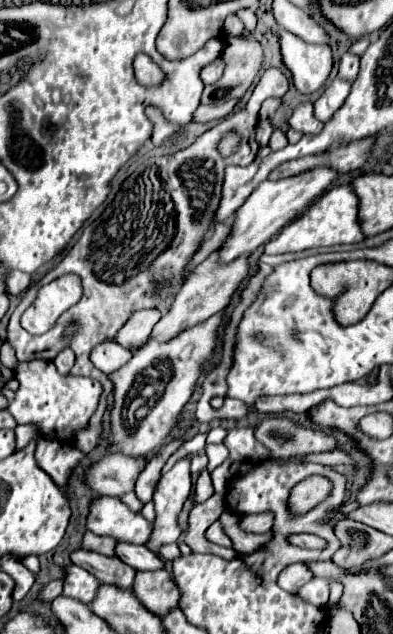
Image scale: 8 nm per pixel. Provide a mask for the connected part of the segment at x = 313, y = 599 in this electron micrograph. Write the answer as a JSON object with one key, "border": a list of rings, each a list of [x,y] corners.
{"border":[[[312,578],[308,584],[304,584],[298,592],[296,592],[296,596],[300,598],[300,600],[306,600],[306,602],[310,602],[310,604],[314,604],[314,606],[320,606],[320,608],[324,608],[326,604],[328,604],[328,584],[330,584],[332,580],[328,580],[328,578]]]}

